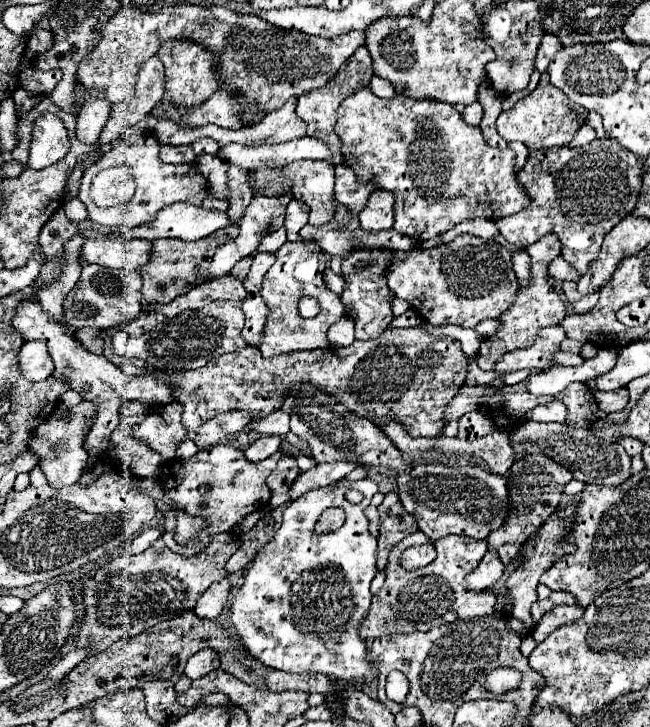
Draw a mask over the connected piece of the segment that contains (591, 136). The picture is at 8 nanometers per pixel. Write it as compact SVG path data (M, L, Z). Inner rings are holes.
M584 123L579 128L574 139L567 145L568 147L581 147L596 139L596 133L589 125Z

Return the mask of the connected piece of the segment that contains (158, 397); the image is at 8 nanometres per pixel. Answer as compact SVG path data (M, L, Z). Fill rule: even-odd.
M24 299L16 307L12 327L22 335L24 341L44 341L48 351L50 351L50 357L54 361L52 377L68 379L70 389L78 391L84 399L90 399L90 401L94 399L94 403L100 407L98 417L96 417L94 425L92 425L90 433L84 439L84 449L88 451L90 457L96 457L102 451L106 451L110 435L112 435L112 431L116 427L116 411L120 409L122 403L126 403L130 399L136 399L136 401L142 401L144 405L154 407L154 405L168 405L174 401L174 393L170 391L168 373L144 375L144 377L128 377L128 375L124 375L104 355L90 353L84 345L80 345L78 339L74 337L74 333L68 333L60 321L46 315L46 311L42 311L42 305L38 303L38 299Z

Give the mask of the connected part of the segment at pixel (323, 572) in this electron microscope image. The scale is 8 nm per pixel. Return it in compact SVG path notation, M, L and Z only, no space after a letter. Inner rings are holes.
M360 479L360 481L354 481L346 487L352 487L356 491L360 491L364 495L364 499L360 503L350 503L346 497L344 497L344 487L342 489L314 489L314 491L308 491L304 493L302 497L298 497L296 501L292 501L286 511L284 511L284 519L282 519L282 527L276 531L276 535L272 537L272 541L268 541L264 547L260 547L254 555L254 561L250 563L250 569L244 577L244 585L238 589L238 593L234 595L230 607L228 607L228 621L230 625L234 627L236 631L236 637L242 645L242 649L252 657L252 659L258 659L262 665L266 667L272 667L272 669L282 669L286 673L304 673L304 671L314 671L314 673L324 673L328 675L330 679L346 679L350 683L358 683L358 685L366 685L370 683L372 679L372 671L368 667L368 661L366 661L366 653L368 653L368 645L364 643L364 639L358 635L358 627L364 619L364 615L368 613L368 607L370 607L370 599L372 599L372 593L370 593L370 581L374 579L376 575L376 537L372 537L368 533L368 519L364 517L364 509L368 507L372 495L378 491L378 485L372 481L372 479ZM326 507L342 507L346 511L346 521L344 525L334 531L334 533L326 533L326 535L314 535L312 533L312 527L316 523L316 517L314 513L322 513Z

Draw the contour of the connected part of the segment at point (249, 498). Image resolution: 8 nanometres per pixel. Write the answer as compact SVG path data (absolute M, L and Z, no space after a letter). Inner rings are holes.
M216 445L212 449L198 451L190 459L168 461L160 469L160 483L166 489L166 493L170 495L170 501L176 503L178 507L182 507L192 517L208 519L208 523L186 545L178 545L174 541L176 517L166 517L166 527L164 527L166 547L170 547L172 551L176 551L180 555L194 555L210 541L208 539L210 535L220 533L220 531L228 531L228 529L232 529L232 525L242 521L244 515L250 515L254 511L264 509L270 501L270 489L266 485L266 477L276 469L280 457L282 457L282 453L276 453L264 461L250 463L240 449L234 449L232 445ZM202 483L208 483L212 487L208 497L198 495L198 487Z

